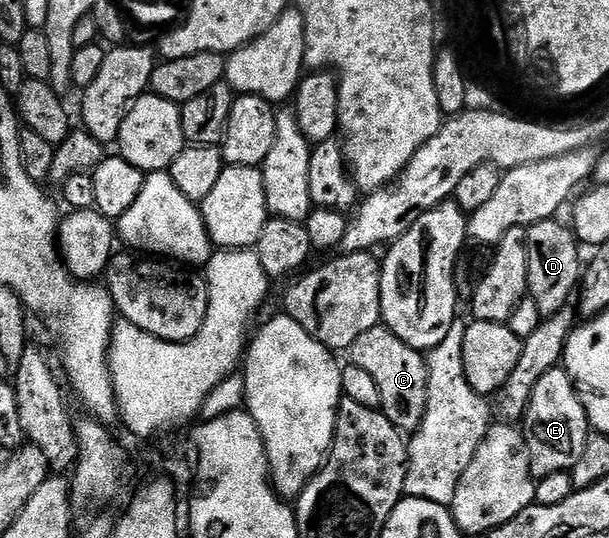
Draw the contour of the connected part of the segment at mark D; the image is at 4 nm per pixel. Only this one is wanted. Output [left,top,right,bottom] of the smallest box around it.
[527,218,582,319]

